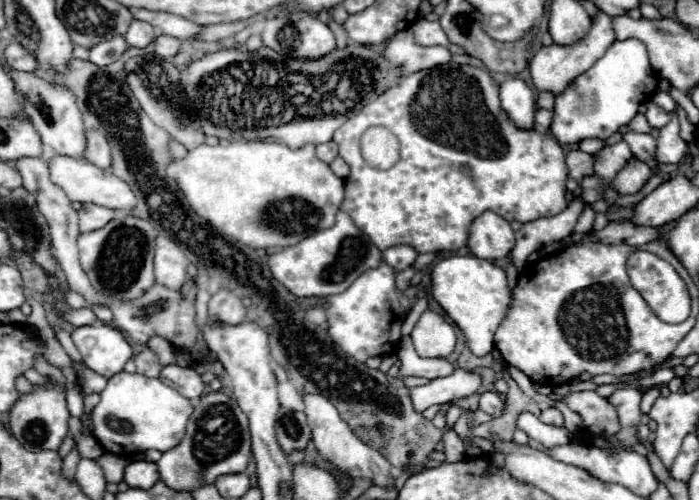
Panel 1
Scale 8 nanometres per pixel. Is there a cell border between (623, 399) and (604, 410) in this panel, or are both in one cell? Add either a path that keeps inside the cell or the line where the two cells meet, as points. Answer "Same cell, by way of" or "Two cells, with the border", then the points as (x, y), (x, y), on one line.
Two cells, with the border (603, 437), (617, 436), (617, 434), (622, 430), (621, 418), (618, 417), (617, 409), (616, 407), (614, 407), (613, 402), (610, 401), (610, 398)

